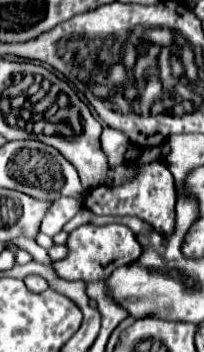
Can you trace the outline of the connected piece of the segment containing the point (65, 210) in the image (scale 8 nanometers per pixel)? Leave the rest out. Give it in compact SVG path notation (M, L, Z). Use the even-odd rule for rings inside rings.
M61 197L57 201L51 203L51 207L47 209L45 217L43 217L43 223L41 223L41 231L47 233L49 237L57 235L63 225L81 209L81 203L73 197Z

